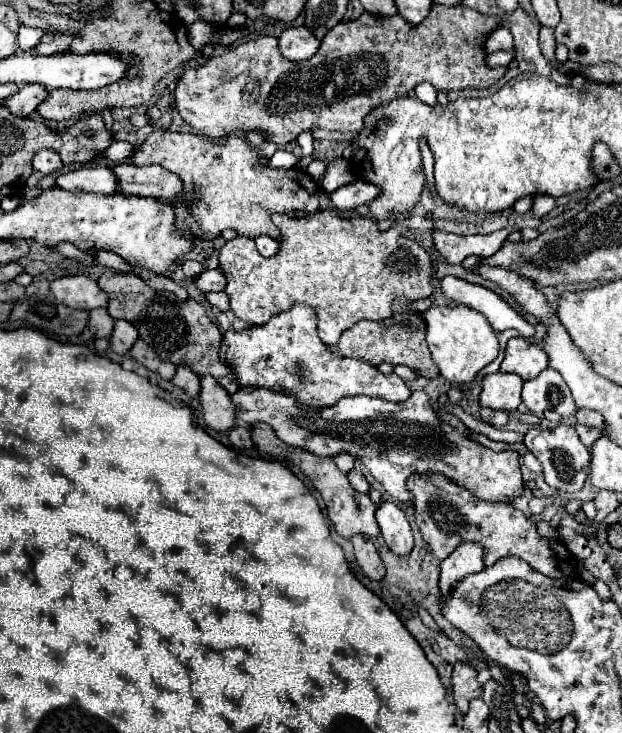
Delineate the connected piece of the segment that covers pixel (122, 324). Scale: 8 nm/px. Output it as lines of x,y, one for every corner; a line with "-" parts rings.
116,320
114,322
114,332
108,338
110,340
110,350
116,352
116,354
126,354
132,348
132,344
136,342
136,338
138,338
138,332
130,322

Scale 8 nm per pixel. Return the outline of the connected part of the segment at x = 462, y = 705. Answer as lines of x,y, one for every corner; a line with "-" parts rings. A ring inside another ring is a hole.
458,662
458,666
454,666
452,690
454,690
454,702
462,714
468,712
470,700
482,696
482,686
478,684
476,676
478,676
476,668
466,662

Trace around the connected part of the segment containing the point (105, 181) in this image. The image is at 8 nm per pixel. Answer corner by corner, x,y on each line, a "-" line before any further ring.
106,166
78,168
64,172
56,178
56,186
68,192
94,192
94,194
114,194
116,176

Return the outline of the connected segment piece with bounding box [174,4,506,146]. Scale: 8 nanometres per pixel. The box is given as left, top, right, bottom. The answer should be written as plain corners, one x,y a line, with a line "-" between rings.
432,4
430,14
416,26
408,24
402,16
376,18
364,12
356,20
340,22
322,38
318,52
306,62
284,60
278,52
278,40
274,36
260,36
248,40
234,50
220,56
212,56
204,66
186,70
174,90
176,110
184,122
192,126
196,134
206,138
222,138
228,134
256,130
268,142
278,146
290,144
304,130
336,130
358,134
364,124
364,116
378,104
386,104
394,98
408,96
418,84
430,82
438,92
466,90
466,88
490,88
498,82
506,68
488,68
484,58
484,42
490,32
502,22
494,16
484,16
466,6
442,6

